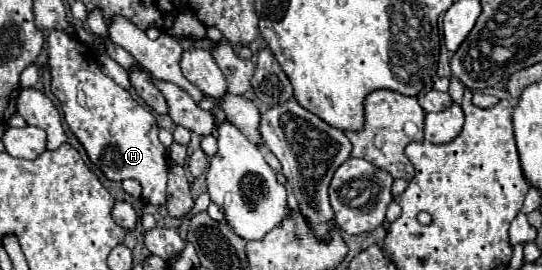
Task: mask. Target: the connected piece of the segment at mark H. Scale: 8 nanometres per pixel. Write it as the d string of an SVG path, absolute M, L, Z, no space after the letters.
M52 31L48 35L48 63L52 73L52 93L58 97L64 109L64 119L84 145L90 161L112 181L136 179L142 185L142 199L154 207L162 207L166 201L168 161L166 149L158 139L154 115L134 101L124 87L100 71L92 49L64 31Z

